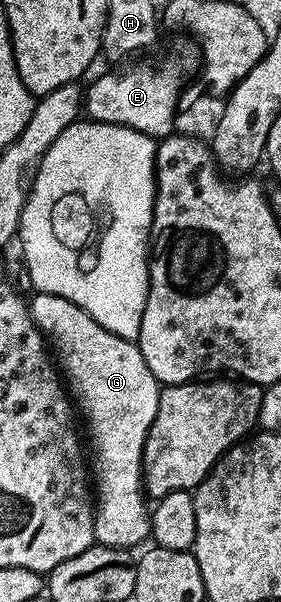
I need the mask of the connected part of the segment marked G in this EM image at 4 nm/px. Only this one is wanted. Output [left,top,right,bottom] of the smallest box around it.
[28,292,161,550]

